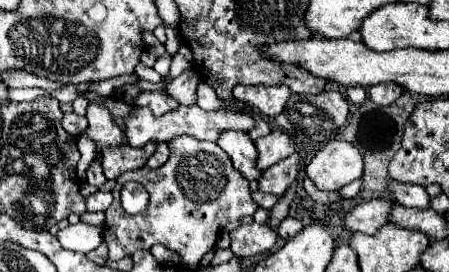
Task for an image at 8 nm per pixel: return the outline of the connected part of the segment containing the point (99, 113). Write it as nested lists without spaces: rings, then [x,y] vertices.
[[[91,102],[85,116],[89,120],[89,126],[83,132],[83,136],[95,140],[95,144],[97,144],[95,162],[99,162],[101,150],[103,148],[115,148],[115,146],[119,146],[121,140],[123,140],[123,134],[119,130],[119,126],[115,126],[113,114],[107,110],[107,106],[103,102]]]

